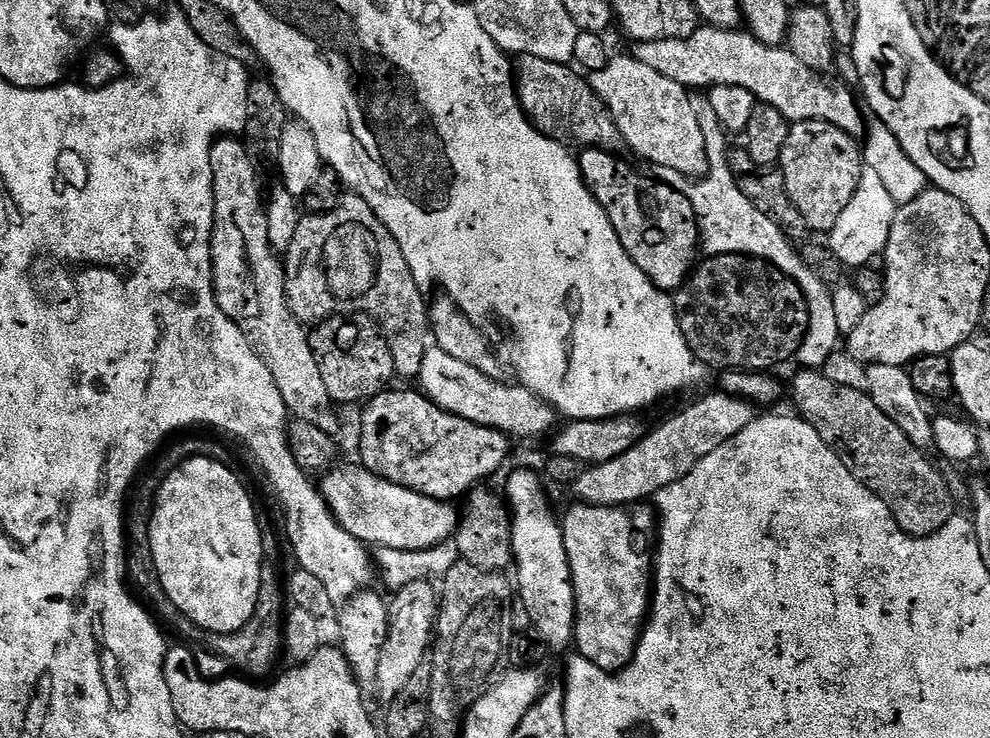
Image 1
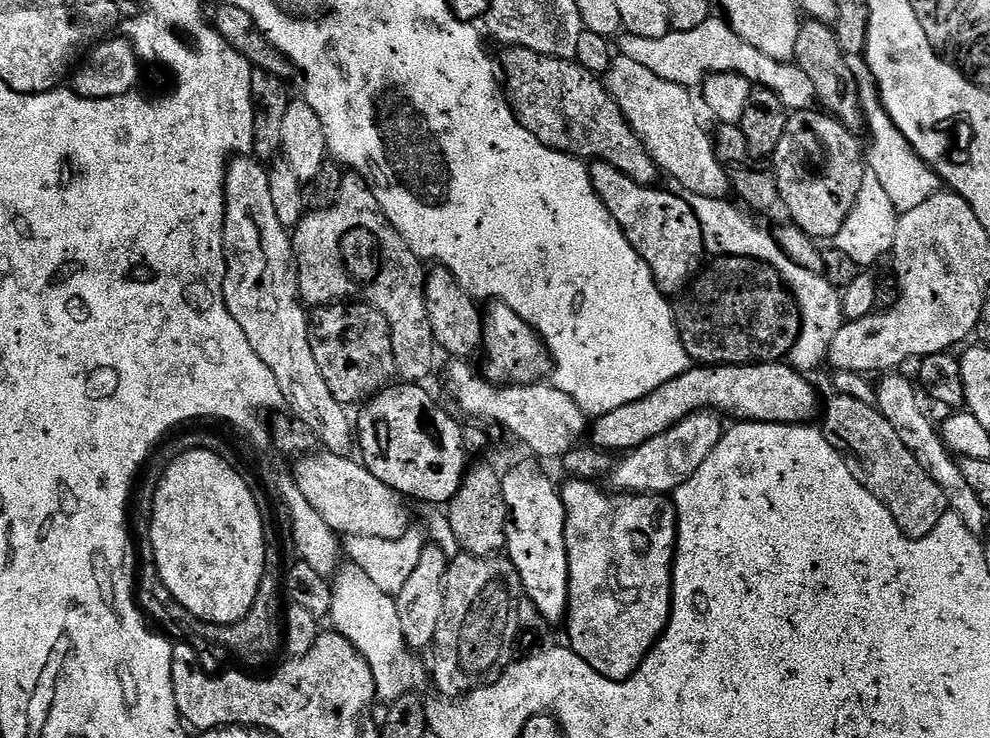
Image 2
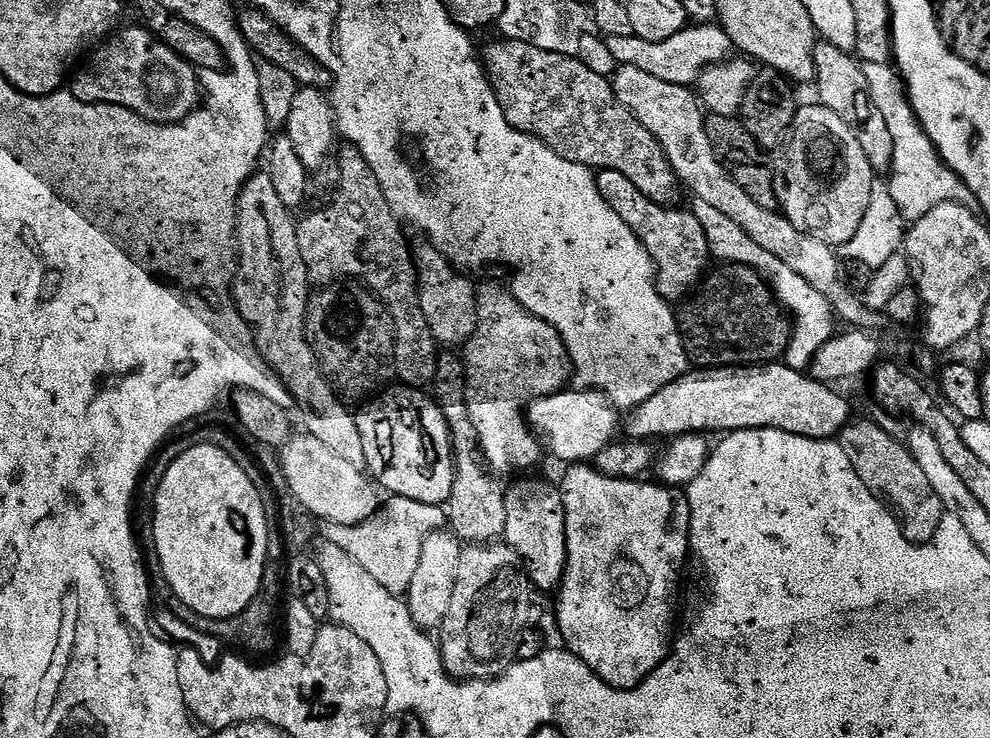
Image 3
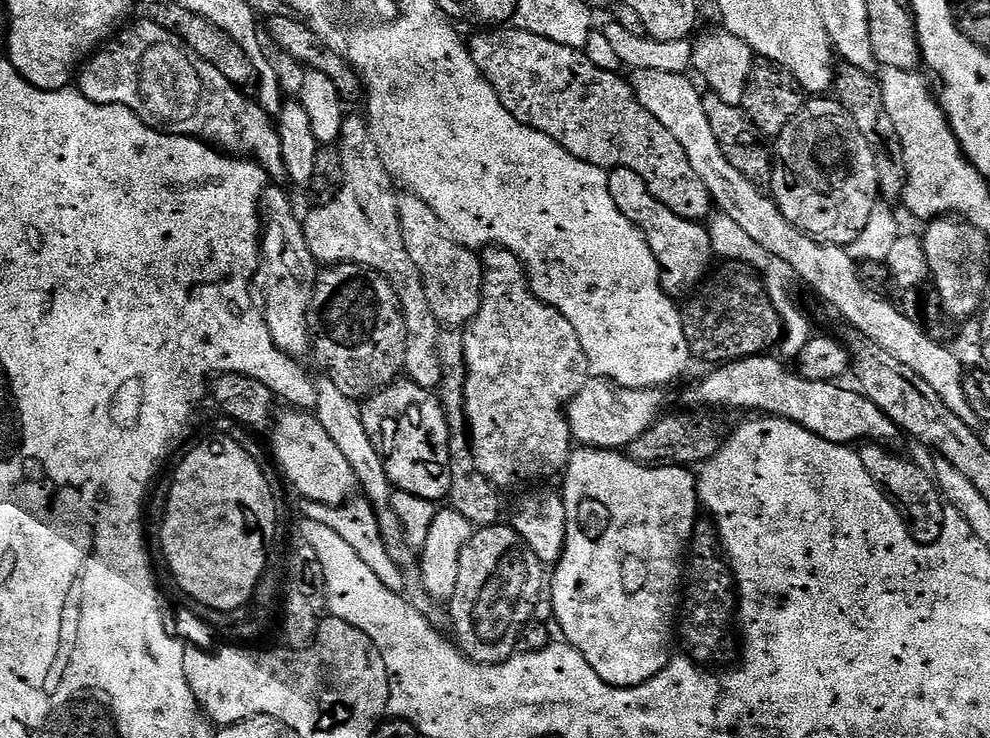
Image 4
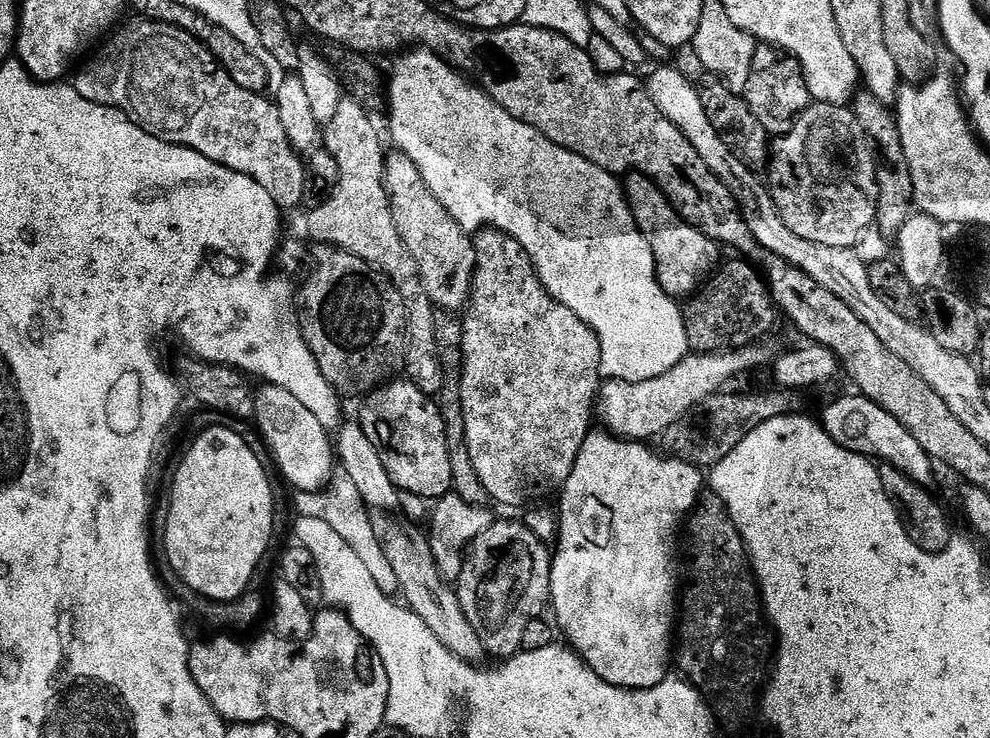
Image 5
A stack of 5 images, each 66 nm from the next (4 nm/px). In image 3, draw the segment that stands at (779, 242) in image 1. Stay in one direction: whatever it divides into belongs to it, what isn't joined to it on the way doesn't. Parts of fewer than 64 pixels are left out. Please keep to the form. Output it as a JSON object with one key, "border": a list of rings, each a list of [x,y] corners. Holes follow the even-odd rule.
{"border":[[[696,200],[690,210],[696,215],[698,222],[702,222],[702,230],[706,230],[708,251],[715,259],[717,256],[724,264],[741,264],[753,268],[767,280],[768,287],[775,292],[777,300],[784,305],[792,321],[792,337],[784,351],[783,363],[799,372],[808,372],[812,367],[814,354],[822,346],[826,346],[826,342],[830,342],[830,338],[838,332],[838,317],[832,311],[831,302],[818,290],[814,290],[814,286],[810,286],[806,278],[801,278],[797,272],[790,270],[790,266],[786,266],[782,258],[774,258],[770,250],[758,246],[758,242],[754,242],[754,238],[750,238],[750,234],[746,234],[746,230],[742,230],[738,222],[730,222],[730,218],[722,214],[722,210],[714,210],[714,206],[701,200]]]}

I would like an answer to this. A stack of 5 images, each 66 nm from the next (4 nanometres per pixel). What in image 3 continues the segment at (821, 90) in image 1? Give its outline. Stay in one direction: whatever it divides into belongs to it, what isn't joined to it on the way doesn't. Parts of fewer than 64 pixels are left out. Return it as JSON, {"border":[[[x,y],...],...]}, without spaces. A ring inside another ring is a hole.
{"border":[[[709,22],[699,26],[685,26],[674,38],[666,38],[662,42],[650,42],[646,38],[633,35],[630,37],[607,37],[610,51],[614,54],[617,65],[638,66],[638,70],[646,70],[646,74],[654,74],[654,78],[662,78],[662,82],[692,86],[699,81],[701,72],[711,64],[718,64],[729,59],[734,45],[719,23]]]}

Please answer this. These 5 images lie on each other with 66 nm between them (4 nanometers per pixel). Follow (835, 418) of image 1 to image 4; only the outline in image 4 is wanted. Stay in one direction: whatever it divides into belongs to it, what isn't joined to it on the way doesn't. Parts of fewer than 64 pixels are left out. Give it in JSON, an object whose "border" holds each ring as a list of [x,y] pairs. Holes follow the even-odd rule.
{"border":[[[865,443],[859,449],[859,454],[862,458],[862,466],[866,466],[866,474],[874,478],[874,482],[883,490],[884,495],[895,504],[913,538],[920,544],[938,542],[944,529],[946,501],[940,495],[935,479],[929,473],[927,476],[914,461],[907,460],[906,457],[892,451],[896,450],[883,444]]]}

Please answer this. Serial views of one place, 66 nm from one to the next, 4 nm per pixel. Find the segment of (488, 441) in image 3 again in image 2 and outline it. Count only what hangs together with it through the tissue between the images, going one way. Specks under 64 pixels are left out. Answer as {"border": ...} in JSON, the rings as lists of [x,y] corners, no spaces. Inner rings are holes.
{"border":[[[492,302],[483,309],[484,343],[482,357],[484,368],[482,375],[497,386],[513,386],[515,384],[535,384],[543,381],[551,373],[552,357],[548,355],[548,347],[540,339],[535,328],[529,326],[525,320],[510,306],[499,302]]]}

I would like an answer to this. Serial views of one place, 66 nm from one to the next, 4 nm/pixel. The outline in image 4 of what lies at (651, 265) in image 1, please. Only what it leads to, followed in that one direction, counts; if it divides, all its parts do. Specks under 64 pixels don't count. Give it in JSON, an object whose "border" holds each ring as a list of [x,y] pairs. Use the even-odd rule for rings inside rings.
{"border":[[[611,169],[608,172],[608,189],[610,198],[614,198],[614,206],[618,206],[618,210],[622,210],[622,214],[626,214],[626,218],[630,218],[632,225],[646,238],[660,267],[660,288],[663,292],[673,298],[695,293],[713,267],[712,239],[707,227],[695,220],[682,218],[674,214],[674,210],[662,206],[662,202],[650,194],[646,182],[642,182],[634,170]]]}

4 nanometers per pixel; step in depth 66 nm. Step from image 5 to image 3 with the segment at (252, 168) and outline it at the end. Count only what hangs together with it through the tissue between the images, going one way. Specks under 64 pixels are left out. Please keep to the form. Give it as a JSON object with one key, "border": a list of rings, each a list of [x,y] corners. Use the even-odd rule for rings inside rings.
{"border":[[[121,27],[115,34],[109,35],[106,40],[108,49],[98,53],[80,73],[77,71],[71,77],[71,94],[87,104],[121,104],[123,108],[129,108],[131,112],[137,112],[144,120],[151,120],[155,124],[179,124],[191,112],[197,111],[202,100],[201,85],[200,88],[196,85],[197,69],[183,60],[169,44],[153,36],[147,27],[139,27]]]}

